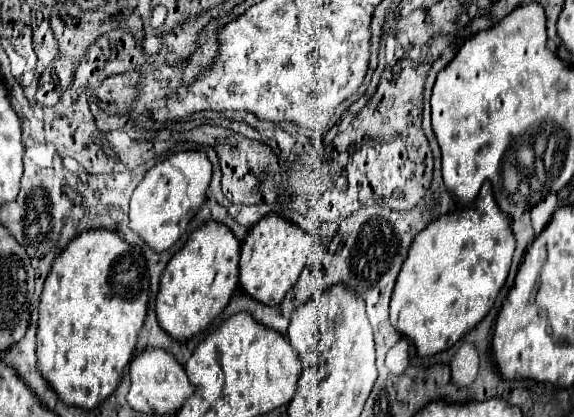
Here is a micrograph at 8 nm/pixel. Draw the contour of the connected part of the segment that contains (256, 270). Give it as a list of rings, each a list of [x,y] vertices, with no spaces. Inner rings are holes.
[[[269,214],[261,218],[247,234],[241,244],[241,262],[239,262],[239,284],[255,300],[263,304],[279,304],[285,294],[297,282],[307,256],[311,254],[313,238],[297,224]]]

